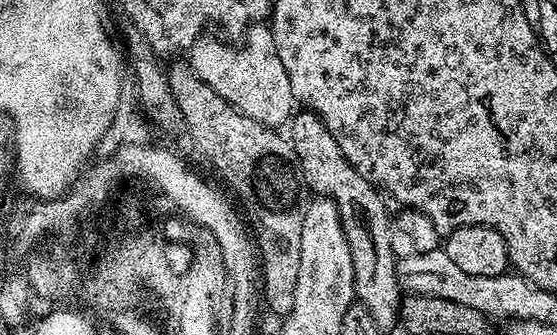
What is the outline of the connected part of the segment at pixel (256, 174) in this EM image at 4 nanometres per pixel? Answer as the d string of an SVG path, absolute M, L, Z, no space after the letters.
M175 59L166 70L169 85L173 91L177 107L182 117L181 125L187 128L191 141L207 156L207 161L231 184L233 192L243 204L242 212L247 212L250 232L257 246L257 257L263 260L263 297L267 305L278 315L293 311L293 299L297 295L297 271L301 267L301 223L305 220L305 211L309 200L309 190L303 184L301 163L297 151L293 151L290 140L272 126L257 123L257 119L246 117L237 107L233 107L213 87L209 87L191 70L186 60Z

